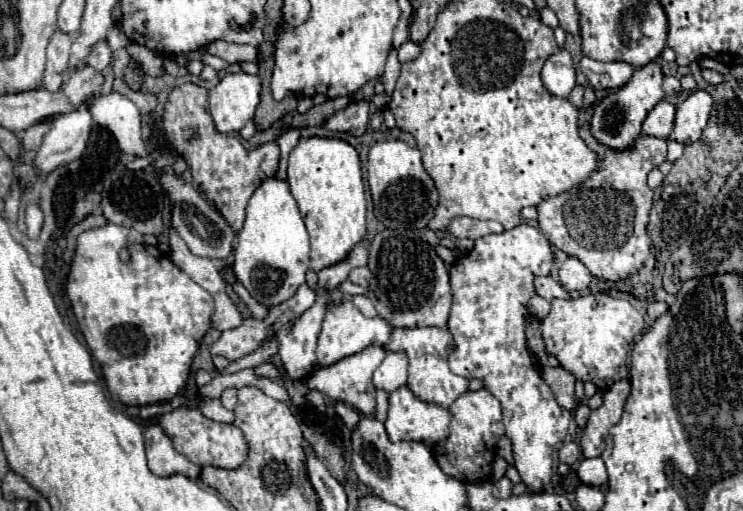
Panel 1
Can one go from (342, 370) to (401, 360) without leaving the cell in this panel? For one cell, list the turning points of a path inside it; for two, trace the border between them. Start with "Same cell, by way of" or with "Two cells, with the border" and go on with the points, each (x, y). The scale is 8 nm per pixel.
Two cells, with the border (376, 392), (372, 376), (386, 357), (386, 352)

